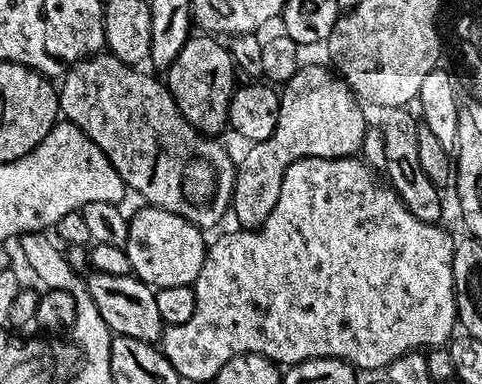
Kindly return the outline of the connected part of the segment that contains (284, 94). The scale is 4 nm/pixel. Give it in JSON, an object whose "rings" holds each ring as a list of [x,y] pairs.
{"rings":[[[304,63],[298,67],[296,74],[283,84],[279,92],[280,111],[277,112],[276,130],[268,139],[249,144],[244,155],[239,156],[235,164],[233,199],[230,211],[232,217],[234,213],[234,219],[239,224],[237,226],[245,232],[261,229],[264,222],[267,221],[268,215],[272,213],[272,208],[276,207],[276,203],[279,202],[280,185],[283,182],[287,167],[291,166],[292,163],[312,157],[316,159],[352,157],[361,150],[364,135],[368,128],[366,117],[362,114],[363,106],[337,72],[331,71],[325,64],[323,65],[306,65]]]}

